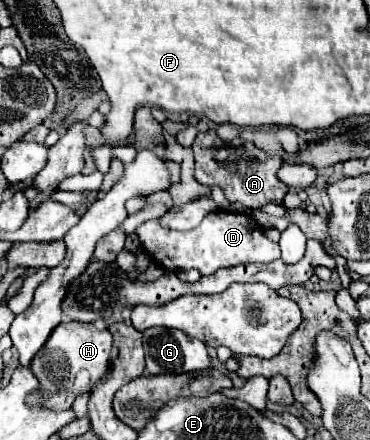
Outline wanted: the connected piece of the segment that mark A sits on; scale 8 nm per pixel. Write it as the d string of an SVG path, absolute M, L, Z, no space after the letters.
M211 129L207 133L199 133L193 143L195 155L195 179L201 185L219 185L229 201L239 201L247 209L257 209L267 203L283 205L283 197L287 193L287 185L277 179L277 169L281 167L279 157L265 155L251 139L239 137L237 143L223 143L219 135Z

